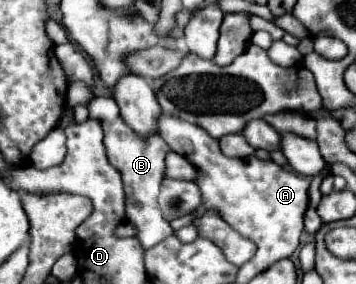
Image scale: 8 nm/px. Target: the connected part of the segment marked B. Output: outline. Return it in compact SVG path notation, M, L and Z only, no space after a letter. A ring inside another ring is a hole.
M93 97L89 105L89 117L95 117L103 123L105 153L111 165L119 169L123 189L125 189L125 221L137 229L137 239L145 249L149 249L173 233L169 221L163 219L159 209L159 189L163 183L163 169L165 169L163 159L169 153L169 147L159 135L149 139L137 137L123 123L119 115L119 107L113 97Z

